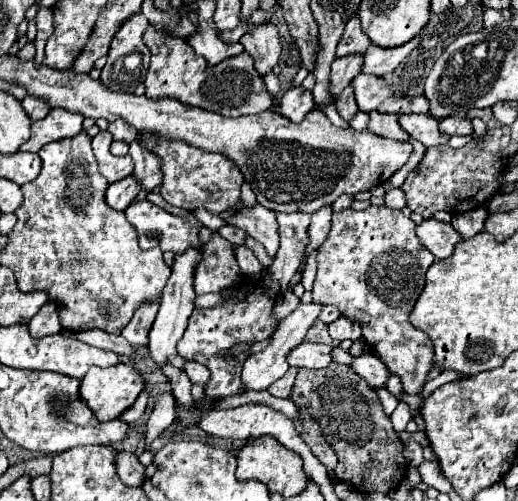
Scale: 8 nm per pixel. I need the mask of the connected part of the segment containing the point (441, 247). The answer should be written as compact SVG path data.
M426 219L416 227L416 235L420 243L440 261L454 253L456 243L460 243L458 233L450 223L442 223L438 219Z

